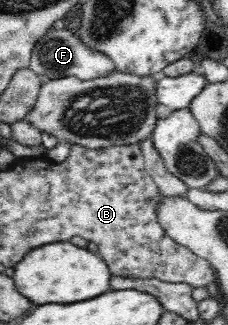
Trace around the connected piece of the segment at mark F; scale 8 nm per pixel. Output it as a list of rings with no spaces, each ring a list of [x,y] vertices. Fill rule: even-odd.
[[[51,28],[47,33],[43,33],[33,48],[29,64],[30,68],[37,75],[42,76],[45,81],[71,76],[87,81],[95,77],[103,77],[111,69],[115,69],[112,59],[98,49],[91,49],[86,43],[83,43],[77,33],[67,28]]]

